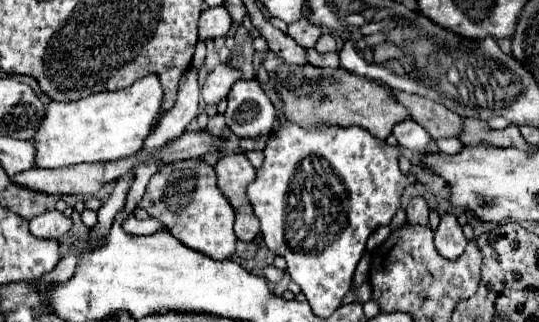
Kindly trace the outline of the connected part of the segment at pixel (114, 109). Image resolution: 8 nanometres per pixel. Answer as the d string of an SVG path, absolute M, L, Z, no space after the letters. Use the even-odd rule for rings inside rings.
M155 74L143 76L133 86L99 92L77 102L51 102L33 140L39 168L63 168L81 162L119 160L143 150L145 138L153 132L161 116L163 90Z

